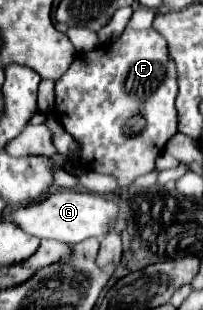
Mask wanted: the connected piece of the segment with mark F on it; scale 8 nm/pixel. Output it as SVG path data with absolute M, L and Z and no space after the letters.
M125 29L123 35L109 43L109 45L101 45L95 47L89 53L79 53L75 57L75 61L71 63L71 67L55 81L55 115L59 119L59 123L63 125L63 129L67 133L73 135L73 139L81 145L81 163L87 169L93 169L97 173L107 173L107 175L115 175L119 181L119 187L129 187L133 179L137 179L139 175L145 175L149 171L155 169L155 159L157 155L165 149L165 143L177 133L177 109L175 109L175 97L177 97L177 71L175 71L175 63L171 63L171 57L167 55L167 41L155 31L155 29L143 29L143 31L133 31L133 29Z

